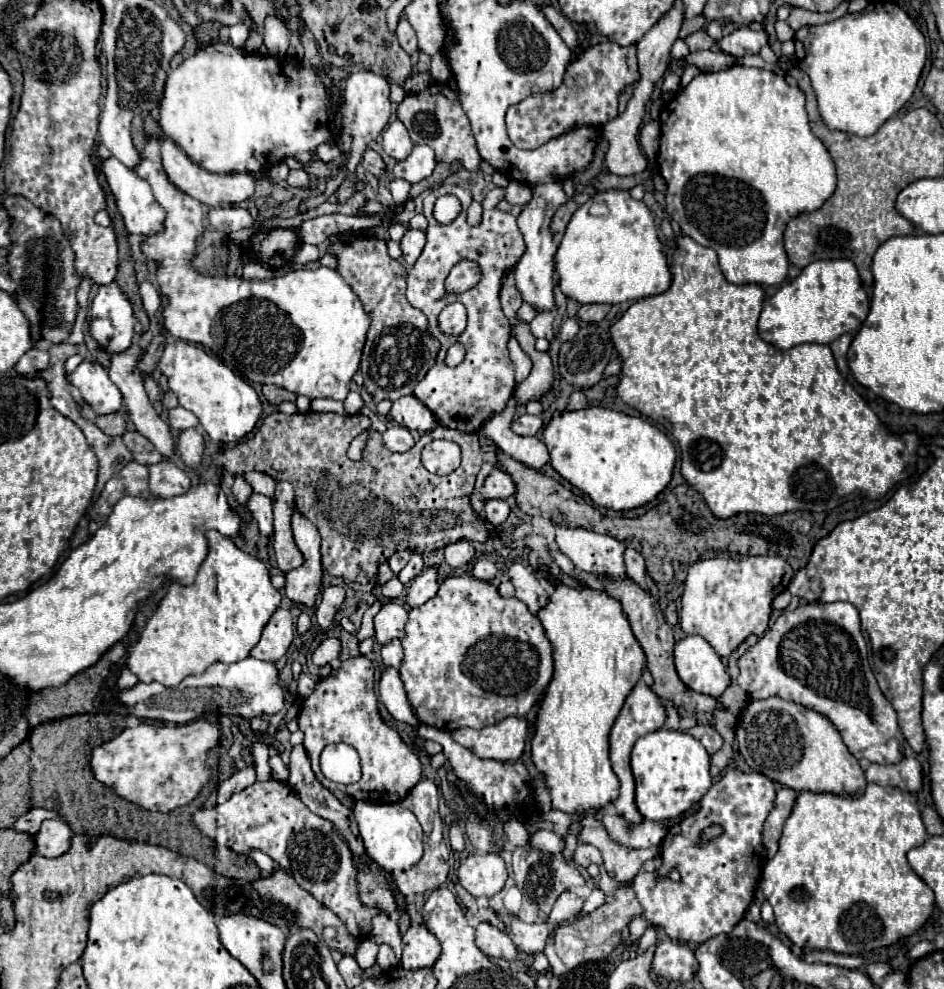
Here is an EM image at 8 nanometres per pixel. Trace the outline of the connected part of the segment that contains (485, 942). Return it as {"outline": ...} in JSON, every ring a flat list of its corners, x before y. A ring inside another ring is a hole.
{"outline":[[478,923,476,925,476,945,478,949,488,957,502,957,508,961,514,961,518,951,508,933,500,931,498,927,490,923]]}

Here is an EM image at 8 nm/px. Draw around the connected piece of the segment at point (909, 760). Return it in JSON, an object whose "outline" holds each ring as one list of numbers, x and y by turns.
{"outline":[[904,757,896,765,872,763,866,769,866,779,878,785,892,785,908,793,916,793,922,787,922,765,914,757]]}

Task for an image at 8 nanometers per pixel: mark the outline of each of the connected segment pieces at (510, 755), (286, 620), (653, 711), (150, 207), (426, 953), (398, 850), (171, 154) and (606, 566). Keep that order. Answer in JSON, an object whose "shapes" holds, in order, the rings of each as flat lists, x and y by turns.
{"shapes":[[[506,717,502,723,484,729,456,729,452,731,452,739,480,759,516,761,524,753,526,733,528,727,524,719]],[[276,609,276,613,270,617,270,621,262,631,258,645,250,651,250,655,262,661,276,661,286,653,286,649,292,643,292,637,294,637,294,623,290,611]],[[638,681,634,685,634,689,630,691,630,695,626,697,626,703,624,703,624,707,622,707,612,731,610,731,610,761,612,761,614,773,620,779,620,797,614,801,614,807,622,817,626,817,632,823,642,821,644,817,638,813,636,803,634,803,634,777,632,777,632,771,630,771,630,753,632,753,634,743,642,735,648,735,650,731,662,729,664,721,666,721,666,709,664,709,662,699,644,681]],[[108,157,108,159,102,161,102,173,108,181,108,187,110,187,112,195,116,197,116,207,118,207,120,215,124,217,124,225,126,225,128,233,136,233,136,235,158,233,162,229,162,223,164,223,164,209,160,209,160,205,156,203,148,181,140,179,134,173,134,169,128,169,116,157]],[[410,923,408,931,402,935,402,967,404,969,422,969,432,967,432,961,440,955,438,939,420,923]],[[356,803,354,817,358,831,366,849,366,855,378,863,384,871,406,871,422,859,422,827,418,819,404,809,400,803,374,805,374,803]],[[172,139,160,141,160,153,162,153,162,167,168,173,170,181,186,195,198,199,204,205,216,207,220,203,242,203,254,195,254,177,250,173,228,173,228,175,210,173,200,165,196,165,194,161,190,161,190,157]],[[556,525,556,543,560,551,582,571,588,571,596,577,606,575,608,579,626,577,626,545,610,535]]]}

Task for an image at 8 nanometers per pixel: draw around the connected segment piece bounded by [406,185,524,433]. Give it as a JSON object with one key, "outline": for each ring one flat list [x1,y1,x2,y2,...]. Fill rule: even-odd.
{"outline":[[440,185,434,191,430,191,424,197,424,215,428,219,426,245,424,245,422,255,418,257,418,261,414,263,414,267,408,273,406,297,408,297,410,305,416,305,420,311,426,313,426,317,430,321,430,331,438,341,440,341,440,329,438,329,440,311,452,301,462,301,468,309,468,323,466,323,464,333,442,343,436,367,432,367,414,389,414,395,434,413,434,417,440,421,440,425,450,427,450,429,460,429,466,433,478,431,482,427,484,419,488,419,488,417,492,417,492,413,504,409,504,405,514,389,514,369,512,369,512,361,510,361,508,349,506,349,506,343,510,337,510,323,500,309,498,291,500,291,502,275,506,273,506,269,514,267,516,261,522,257,524,239,516,225,516,217,496,209,496,203,504,199,504,193,506,193,506,189,494,187,482,203,482,207,484,207,482,223,478,227,470,227,466,223,466,209,472,203,470,191,466,191,464,187,458,187,458,185],[440,195,456,195,462,205,462,211,458,213,458,217,446,225,438,223,432,217,434,203],[462,259,474,259,482,267,482,281,466,293,450,295,444,289,444,279,450,273,450,269],[454,343,462,343,468,349,466,359,460,363,460,367,448,367,444,363,446,351]]}

